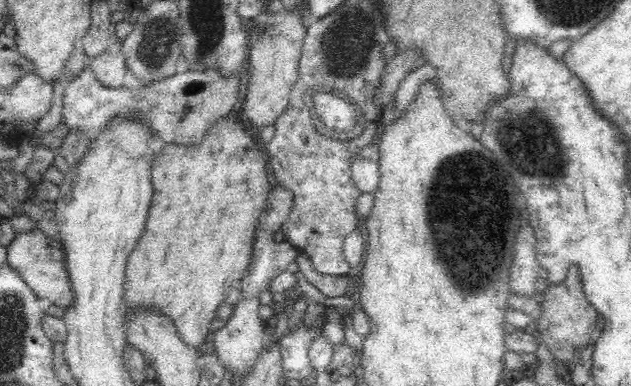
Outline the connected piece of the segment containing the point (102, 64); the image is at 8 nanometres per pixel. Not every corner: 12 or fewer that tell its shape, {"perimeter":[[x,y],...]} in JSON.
{"perimeter":[[111,34],[105,51],[88,60],[107,89],[127,84],[122,41]]}

